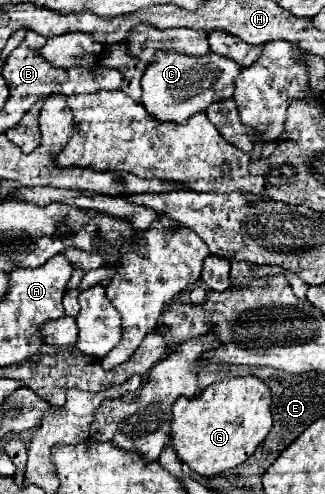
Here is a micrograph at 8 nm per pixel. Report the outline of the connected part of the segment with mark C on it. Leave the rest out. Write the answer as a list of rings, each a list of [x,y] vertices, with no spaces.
[[[158,52],[148,64],[142,76],[142,98],[140,104],[150,116],[160,122],[184,124],[196,112],[206,110],[212,102],[232,98],[234,78],[240,74],[240,66],[230,58],[208,52],[204,56],[184,56],[174,52]]]

